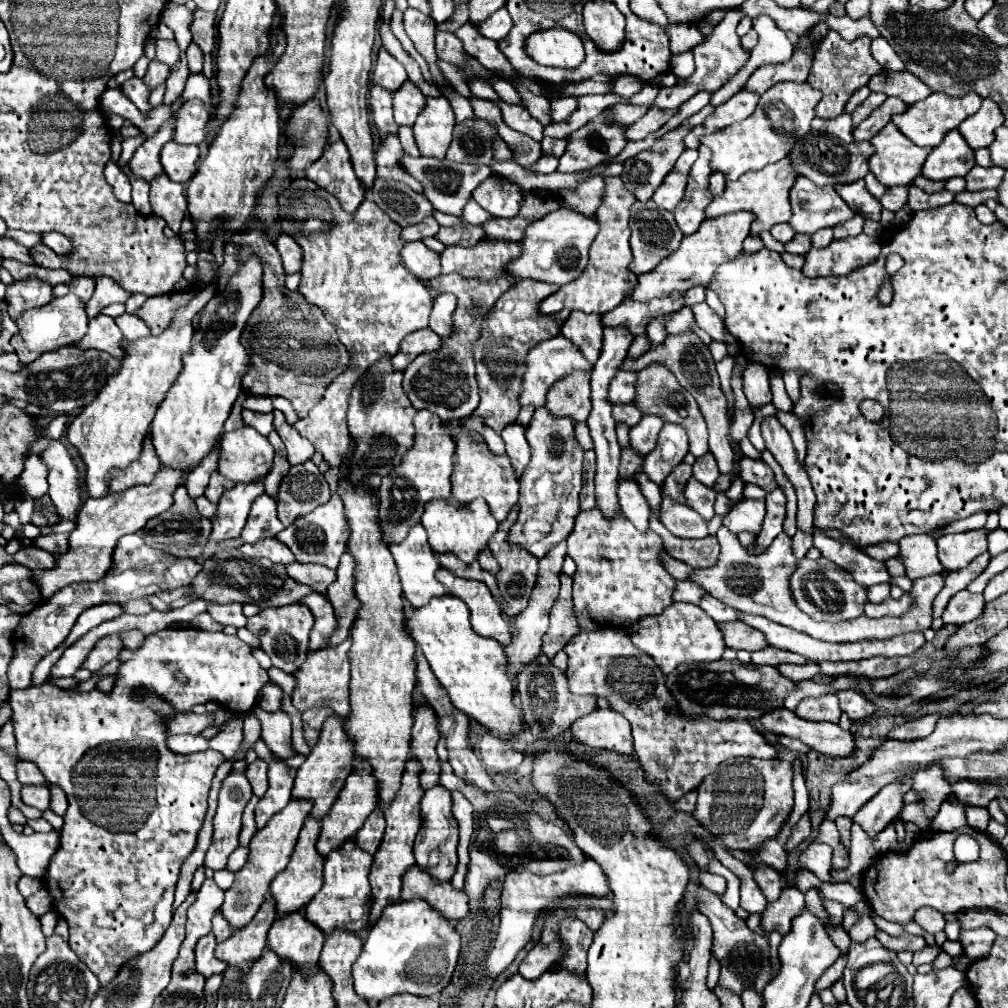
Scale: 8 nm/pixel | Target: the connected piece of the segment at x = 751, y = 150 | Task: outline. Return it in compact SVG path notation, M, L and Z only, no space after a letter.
M778 84L776 88L770 88L766 96L760 96L752 116L740 124L736 122L716 134L700 138L700 144L712 150L712 172L722 172L728 180L738 180L748 170L762 170L764 166L788 156L796 140L810 130L810 122L816 116L814 108L820 98L822 92L814 90L810 84Z

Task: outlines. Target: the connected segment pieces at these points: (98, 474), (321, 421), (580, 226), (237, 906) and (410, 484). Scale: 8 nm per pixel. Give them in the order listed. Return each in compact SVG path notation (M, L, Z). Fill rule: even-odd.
M202 288L194 298L176 310L170 326L160 336L146 336L138 340L124 340L124 356L120 368L108 376L106 386L98 396L70 422L68 442L80 452L86 464L86 490L88 496L100 498L108 494L108 472L112 468L128 468L130 462L140 458L142 442L148 434L150 422L164 400L168 388L180 374L182 354L188 352L194 336L192 320L216 294L216 288Z
M296 178L280 194L278 206L278 224L282 232L294 236L304 250L298 292L308 304L314 304L324 312L326 320L336 328L342 344L350 352L346 372L326 388L322 400L308 416L294 424L294 428L324 454L324 460L330 466L340 466L352 440L346 424L352 384L356 384L364 368L372 366L380 356L394 356L408 332L428 328L434 298L424 282L404 268L400 258L404 246L400 240L402 228L370 198L364 199L356 212L346 214L330 192L324 192L306 178Z
M558 208L556 212L550 212L538 222L532 222L524 230L524 238L520 242L520 256L512 260L508 266L508 272L514 276L514 280L538 280L548 284L564 286L576 276L580 276L588 264L588 250L592 240L596 238L598 224L594 218L580 216L578 212Z
M290 800L280 812L276 812L270 822L258 830L252 840L250 840L250 852L248 852L248 860L244 864L244 868L240 872L236 872L236 878L234 878L234 884L232 888L226 892L226 898L224 898L224 904L222 904L222 914L224 918L230 922L230 926L236 930L236 928L242 928L242 924L248 924L248 920L252 920L252 916L256 916L260 904L264 902L266 894L270 892L270 882L272 878L282 872L290 860L290 854L292 854L292 848L296 844L296 838L298 838L298 832L304 824L304 820L308 818L312 810L312 802L310 800Z
M418 410L414 416L414 428L416 428L416 436L414 436L414 446L404 454L402 462L392 470L392 474L382 478L382 484L378 488L380 494L380 522L382 522L382 530L384 530L384 538L390 544L390 540L402 540L408 534L408 528L412 528L412 524L420 522L424 504L434 500L434 498L448 498L450 496L450 474L454 470L454 452L456 452L456 442L454 438L448 434L448 430L444 428L442 420L438 416L432 416L428 410Z

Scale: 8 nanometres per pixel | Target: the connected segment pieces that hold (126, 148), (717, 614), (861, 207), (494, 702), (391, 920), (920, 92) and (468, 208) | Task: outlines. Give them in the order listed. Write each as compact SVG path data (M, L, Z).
M140 133L137 137L128 138L122 141L122 152L117 162L117 165L120 167L128 163L135 153L136 149L140 145L142 145L146 139L146 136Z
M704 594L700 604L698 604L704 612L708 612L708 616L714 618L714 622L728 622L728 620L736 620L736 610L728 608L726 604L720 604L720 600Z
M858 180L858 182L852 182L852 184L844 184L844 186L834 186L834 188L854 212L862 212L864 218L880 222L882 204L866 190L864 180Z
M452 594L436 596L420 608L410 606L408 612L404 610L404 620L402 622L404 622L404 632L420 646L420 650L426 656L428 664L432 666L432 672L436 674L440 684L446 688L452 704L460 712L464 712L466 716L476 720L486 730L498 732L500 738L504 738L504 740L514 738L518 730L526 730L524 720L522 720L522 712L520 712L520 708L516 706L516 700L514 700L512 682L508 680L508 674L506 674L504 648L496 640L484 638L484 636L474 632L474 628L470 624L470 610L462 600L456 600L456 596L452 596Z
M414 898L408 902L402 900L398 904L390 904L384 908L382 916L370 926L362 954L352 966L354 990L358 996L366 1000L374 1000L374 1002L380 1002L388 996L402 994L402 992L416 994L416 996L440 994L452 978L452 972L458 962L458 954L460 954L460 934L454 922L444 918L440 912L436 912L426 900Z
M884 70L882 74L874 76L868 86L874 92L884 92L886 96L902 98L906 104L914 104L914 102L920 102L926 96L930 96L930 88L926 84L922 84L910 72L888 72L888 70Z
M473 198L467 202L461 215L462 220L472 225L480 225L490 220L493 216L483 209Z

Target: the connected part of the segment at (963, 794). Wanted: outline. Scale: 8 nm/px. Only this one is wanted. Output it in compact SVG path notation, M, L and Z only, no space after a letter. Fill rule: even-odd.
M960 780L956 784L952 784L954 792L956 792L956 798L962 806L982 806L986 808L990 800L994 800L994 794L996 790L980 790L976 782L972 780Z

